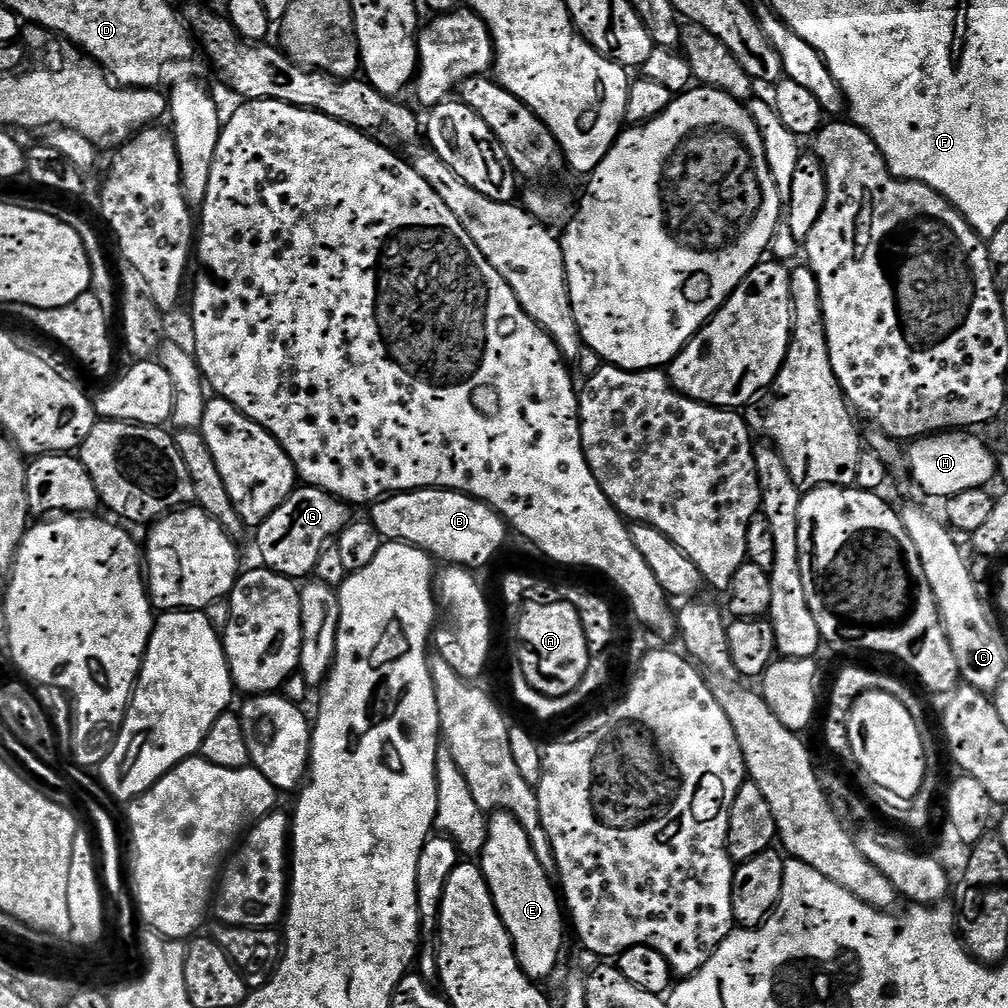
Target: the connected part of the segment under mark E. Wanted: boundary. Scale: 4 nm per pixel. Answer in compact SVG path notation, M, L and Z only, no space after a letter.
M494 812L488 816L488 837L484 849L480 851L478 863L490 886L494 906L510 934L521 970L532 981L544 982L544 979L555 970L556 963L560 960L560 951L564 948L566 916L562 911L562 900L558 895L557 885L542 866L542 862L538 862L538 854L534 854L530 846L530 838L526 830L522 830L522 822L518 822L518 818L514 818L509 812Z

